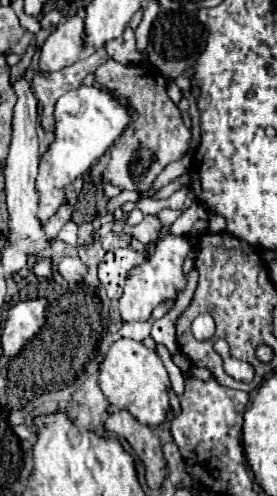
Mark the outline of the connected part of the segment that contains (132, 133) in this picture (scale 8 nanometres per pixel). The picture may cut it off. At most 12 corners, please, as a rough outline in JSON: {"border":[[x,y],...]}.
{"border":[[109,59],[95,81],[131,111],[105,179],[145,193],[191,131],[153,65]]}

